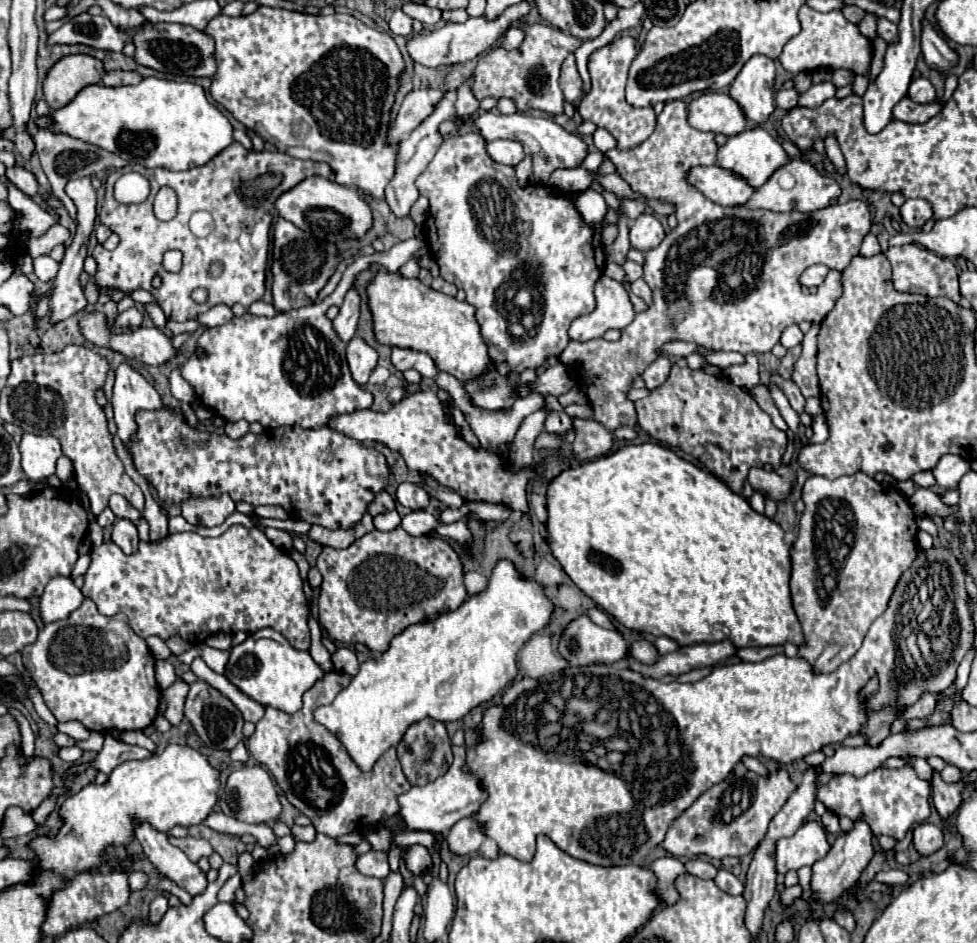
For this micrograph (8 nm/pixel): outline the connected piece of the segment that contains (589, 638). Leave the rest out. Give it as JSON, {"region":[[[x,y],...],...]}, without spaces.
{"region":[[[583,616],[563,632],[559,652],[571,666],[613,664],[627,656],[627,644],[619,632],[605,630]]]}

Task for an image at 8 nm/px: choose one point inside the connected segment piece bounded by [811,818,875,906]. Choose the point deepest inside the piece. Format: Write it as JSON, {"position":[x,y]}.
{"position":[849,855]}

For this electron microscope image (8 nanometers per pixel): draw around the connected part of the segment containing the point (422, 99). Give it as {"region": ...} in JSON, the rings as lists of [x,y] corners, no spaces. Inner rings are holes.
{"region":[[[433,88],[409,92],[399,108],[397,118],[389,126],[387,144],[397,146],[405,134],[415,130],[415,126],[419,126],[419,122],[423,122],[423,118],[427,118],[427,114],[431,114],[431,110],[435,108],[435,102],[441,96],[443,96],[443,92],[433,90]]]}

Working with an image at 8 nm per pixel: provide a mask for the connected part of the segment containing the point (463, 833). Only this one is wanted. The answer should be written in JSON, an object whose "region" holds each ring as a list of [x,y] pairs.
{"region":[[[469,816],[469,818],[459,820],[451,828],[451,832],[447,836],[447,842],[449,842],[449,850],[453,854],[465,856],[465,854],[475,854],[485,838],[487,836],[483,832],[483,826],[475,820],[475,816]]]}

